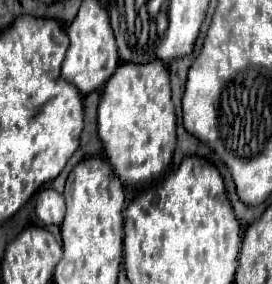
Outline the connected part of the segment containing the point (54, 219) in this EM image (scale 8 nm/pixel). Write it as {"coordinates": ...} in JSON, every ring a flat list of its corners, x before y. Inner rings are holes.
{"coordinates":[[44,188,36,198,36,216,42,224,60,224,66,212,62,194,52,188]]}

